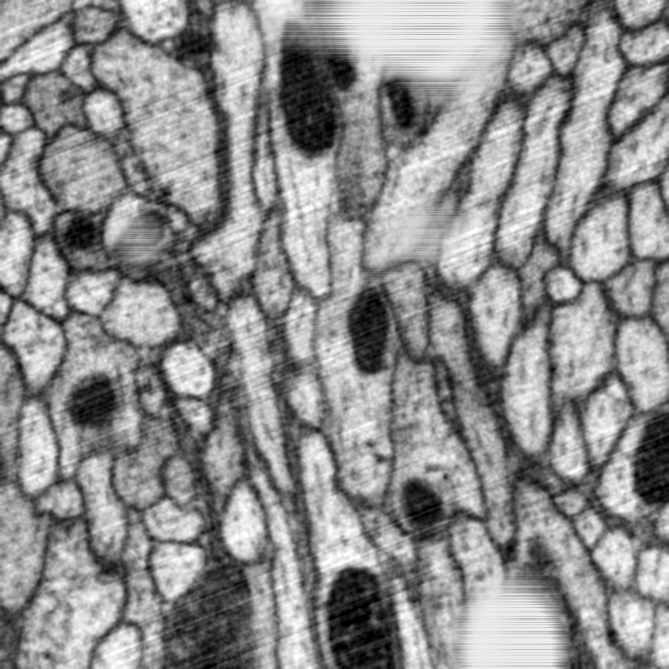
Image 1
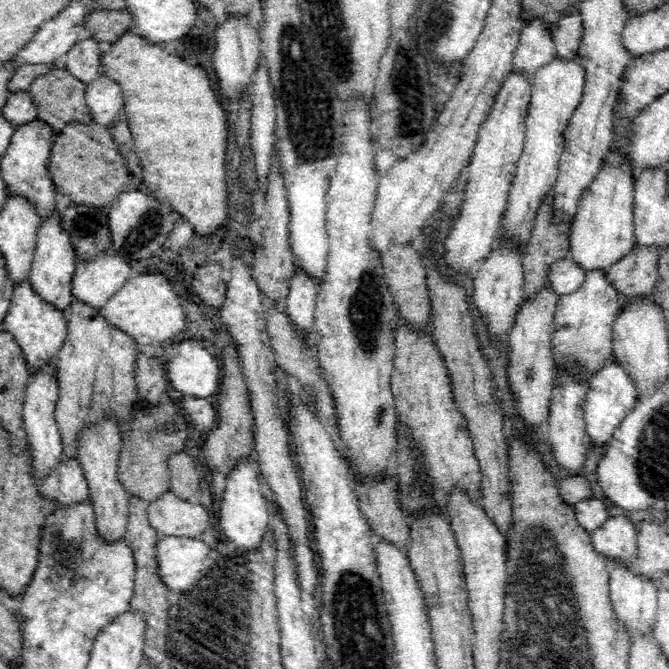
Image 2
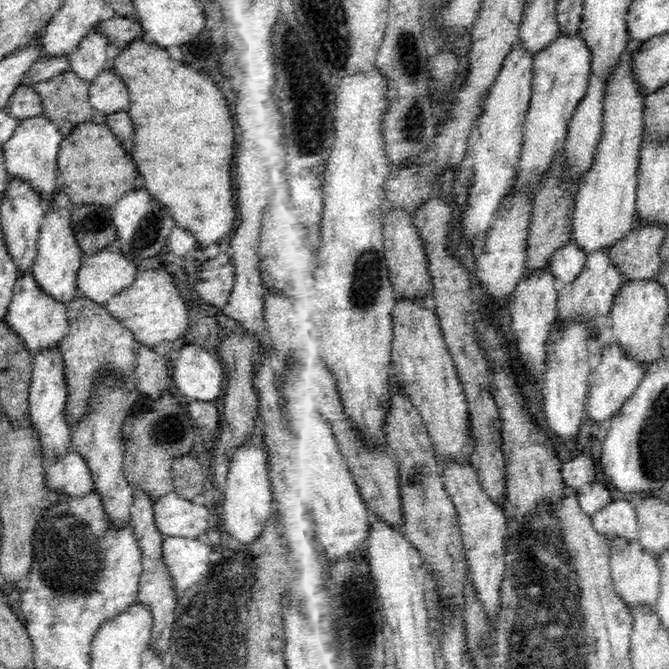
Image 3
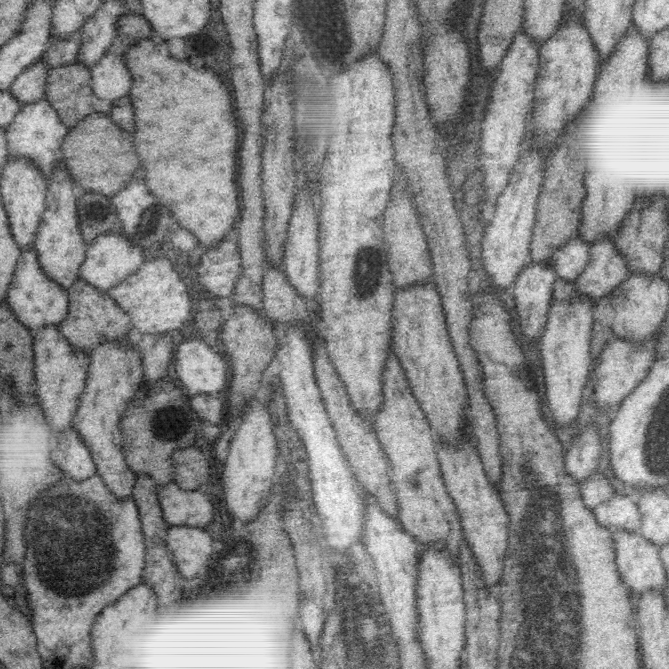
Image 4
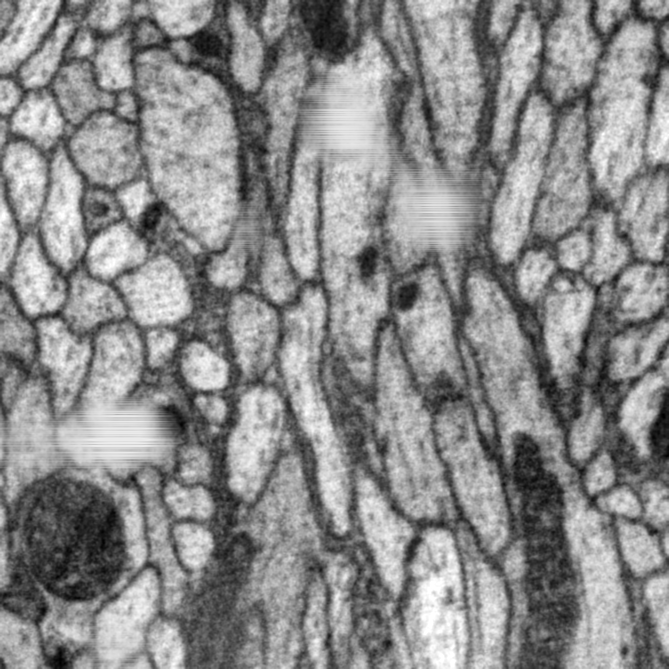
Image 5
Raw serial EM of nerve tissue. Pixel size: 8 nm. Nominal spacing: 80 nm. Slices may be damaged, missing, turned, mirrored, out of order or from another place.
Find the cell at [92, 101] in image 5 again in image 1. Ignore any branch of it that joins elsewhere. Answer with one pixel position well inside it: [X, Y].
[56, 103]

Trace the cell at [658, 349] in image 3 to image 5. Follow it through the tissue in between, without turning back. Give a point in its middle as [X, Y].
[641, 290]

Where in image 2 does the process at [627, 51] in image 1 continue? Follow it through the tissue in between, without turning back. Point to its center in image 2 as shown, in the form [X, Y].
[653, 29]

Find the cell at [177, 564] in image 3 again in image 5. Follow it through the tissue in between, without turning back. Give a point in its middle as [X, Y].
[196, 544]

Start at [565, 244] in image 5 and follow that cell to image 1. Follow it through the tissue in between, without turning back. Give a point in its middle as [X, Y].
[563, 285]

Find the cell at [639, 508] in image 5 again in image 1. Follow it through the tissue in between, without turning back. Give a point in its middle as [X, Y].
[615, 555]

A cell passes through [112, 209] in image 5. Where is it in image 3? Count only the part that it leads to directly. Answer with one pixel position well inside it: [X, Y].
[94, 225]

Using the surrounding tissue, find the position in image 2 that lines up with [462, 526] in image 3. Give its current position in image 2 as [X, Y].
[463, 531]

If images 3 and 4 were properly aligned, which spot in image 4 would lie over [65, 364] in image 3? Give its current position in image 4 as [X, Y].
[64, 359]

